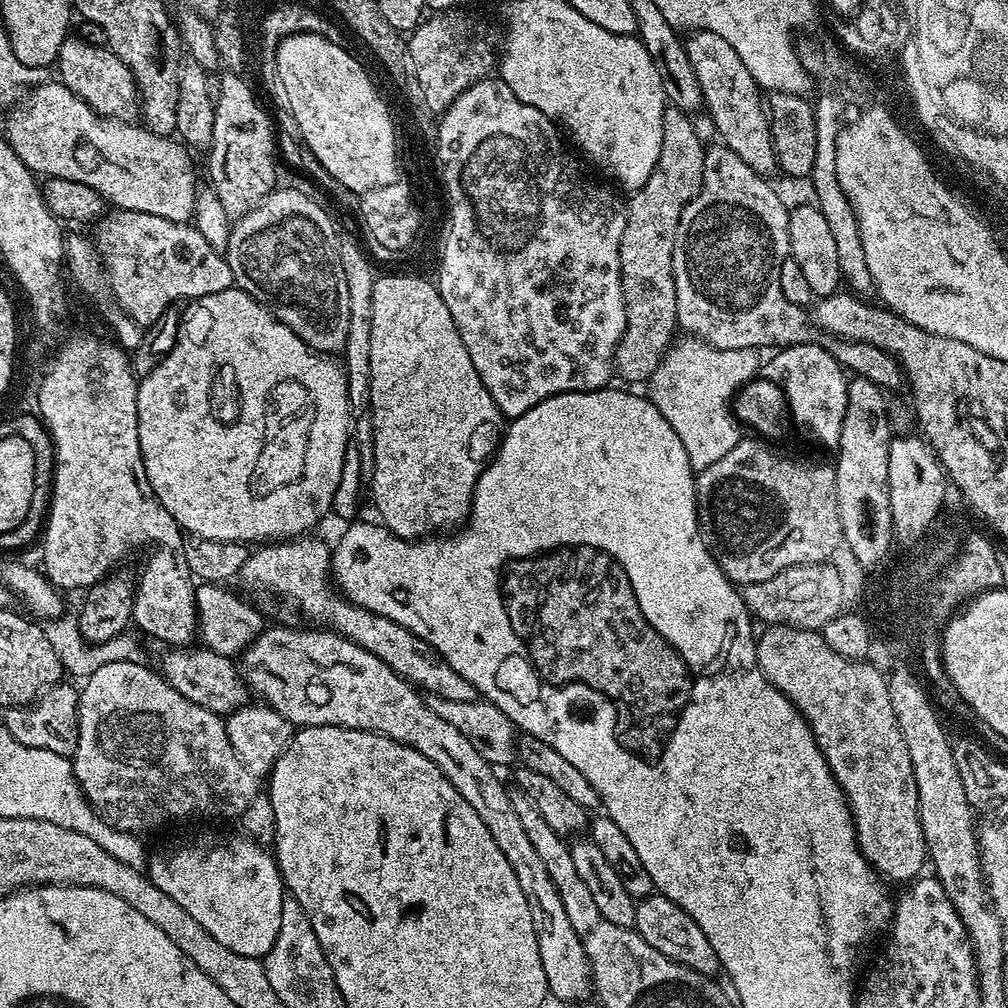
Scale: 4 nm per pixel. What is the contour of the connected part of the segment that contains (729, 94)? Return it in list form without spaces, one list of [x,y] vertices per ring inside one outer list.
[[[696,30],[689,36],[692,37],[684,40],[684,49],[698,78],[703,107],[708,107],[712,124],[720,135],[717,137],[727,148],[734,150],[734,154],[738,154],[738,158],[742,158],[742,162],[746,162],[750,170],[754,170],[759,176],[771,177],[771,172],[775,173],[778,165],[760,85],[750,74],[750,70],[746,70],[742,58],[738,58],[738,50],[734,50],[734,46],[730,46],[730,42],[722,38],[722,34]]]

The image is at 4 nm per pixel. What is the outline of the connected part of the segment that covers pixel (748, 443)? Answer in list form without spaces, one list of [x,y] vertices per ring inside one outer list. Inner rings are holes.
[[[742,438],[739,440],[736,446],[724,458],[718,460],[716,465],[708,466],[706,469],[702,469],[695,473],[696,478],[696,517],[700,523],[700,536],[704,539],[704,545],[708,547],[708,551],[715,555],[716,561],[720,563],[720,568],[726,575],[728,579],[732,581],[733,584],[737,586],[743,586],[746,584],[757,584],[758,582],[766,582],[766,578],[774,578],[774,574],[778,574],[782,570],[787,568],[793,568],[799,564],[818,564],[829,559],[828,555],[835,550],[836,547],[841,547],[842,544],[842,533],[840,531],[840,515],[836,509],[836,469],[831,463],[819,464],[816,460],[799,460],[796,456],[787,456],[784,452],[779,452],[779,447],[773,446],[767,439],[763,438],[753,438],[754,440],[748,440],[748,438]]]

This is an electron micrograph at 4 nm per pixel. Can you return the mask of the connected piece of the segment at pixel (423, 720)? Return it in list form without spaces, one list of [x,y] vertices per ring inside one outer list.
[[[265,627],[260,637],[247,648],[242,654],[242,675],[250,685],[251,691],[256,692],[261,701],[267,707],[272,708],[278,714],[282,714],[282,718],[286,718],[293,726],[300,728],[313,728],[314,726],[338,726],[339,728],[353,728],[354,730],[366,730],[367,732],[377,732],[391,740],[397,740],[400,744],[405,744],[411,748],[417,748],[419,752],[426,758],[430,758],[430,762],[434,762],[434,766],[438,766],[438,770],[442,770],[442,774],[452,783],[454,790],[458,790],[458,794],[462,794],[462,798],[466,798],[466,802],[470,802],[470,806],[474,806],[474,811],[478,813],[478,818],[482,818],[482,823],[486,825],[486,830],[490,830],[490,838],[494,838],[494,843],[498,845],[498,850],[502,850],[502,854],[506,854],[506,862],[510,862],[510,866],[514,870],[514,875],[518,877],[518,886],[522,886],[522,894],[526,894],[526,902],[530,906],[530,918],[534,918],[534,930],[538,938],[538,954],[542,954],[542,970],[546,970],[546,982],[551,999],[556,1000],[584,1000],[593,991],[592,987],[592,971],[588,965],[586,958],[586,950],[582,950],[582,942],[576,934],[574,928],[570,926],[570,918],[566,918],[566,910],[562,907],[562,900],[558,898],[558,892],[554,886],[554,882],[550,878],[550,874],[546,874],[546,868],[542,860],[538,858],[538,852],[534,850],[534,846],[530,843],[530,838],[526,835],[526,828],[522,826],[518,814],[512,805],[512,796],[510,792],[504,789],[502,781],[496,777],[497,769],[486,762],[486,758],[482,758],[482,754],[478,754],[478,750],[474,750],[474,746],[470,746],[466,734],[462,734],[459,730],[454,730],[454,726],[450,726],[450,722],[445,722],[443,718],[438,718],[438,714],[434,714],[434,710],[430,710],[425,697],[407,680],[403,680],[397,672],[392,672],[390,666],[386,666],[386,662],[382,662],[374,654],[370,654],[366,650],[362,650],[362,646],[358,646],[354,642],[350,642],[345,636],[339,632],[331,630],[320,630],[324,632],[299,632],[296,628],[272,628]]]

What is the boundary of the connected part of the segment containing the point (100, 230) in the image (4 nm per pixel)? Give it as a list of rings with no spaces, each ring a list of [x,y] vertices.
[[[117,208],[109,211],[107,214],[100,217],[95,221],[94,229],[96,228],[96,236],[94,235],[94,243],[97,250],[100,252],[100,262],[104,266],[104,274],[106,277],[107,287],[112,288],[112,292],[116,295],[119,311],[125,312],[134,323],[141,326],[159,325],[160,316],[167,308],[173,307],[177,302],[176,300],[184,300],[183,302],[195,302],[202,296],[209,296],[210,294],[218,294],[222,290],[233,287],[234,281],[232,278],[232,271],[228,265],[227,259],[221,253],[214,250],[214,246],[210,246],[210,242],[206,242],[206,238],[202,238],[202,234],[191,223],[180,223],[178,221],[171,221],[168,218],[160,218],[155,214],[138,213],[137,210],[126,210]]]

